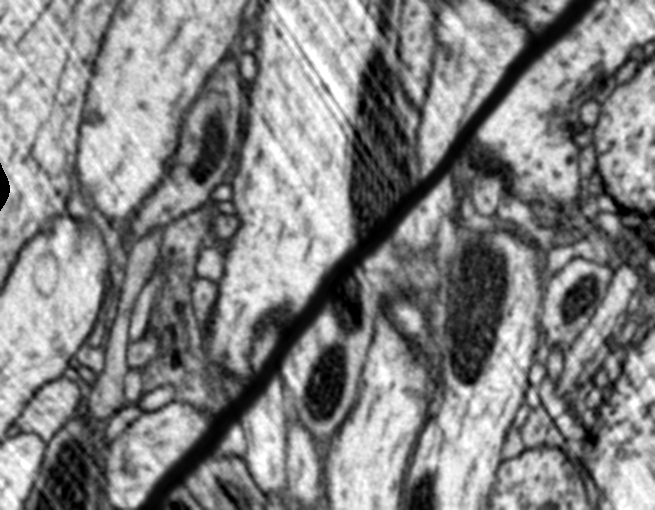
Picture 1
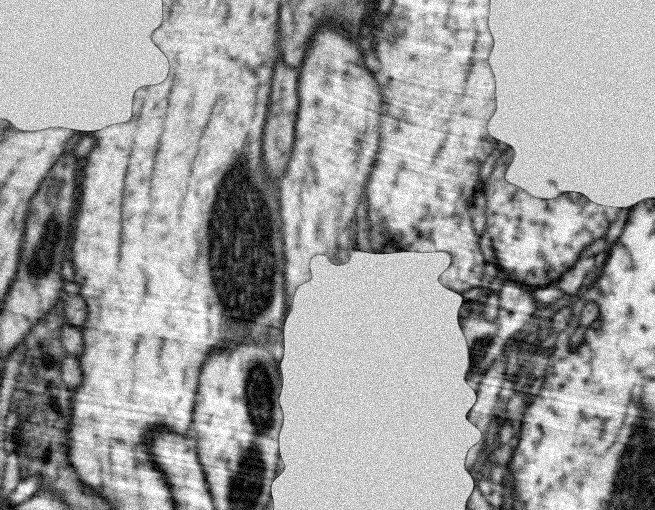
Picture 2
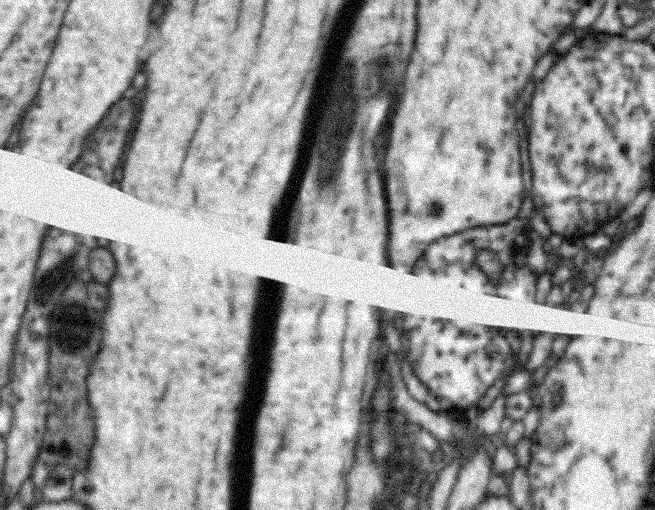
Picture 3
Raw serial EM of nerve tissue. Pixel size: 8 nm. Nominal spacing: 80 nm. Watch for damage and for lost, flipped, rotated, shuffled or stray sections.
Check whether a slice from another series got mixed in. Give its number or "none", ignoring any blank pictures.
none

